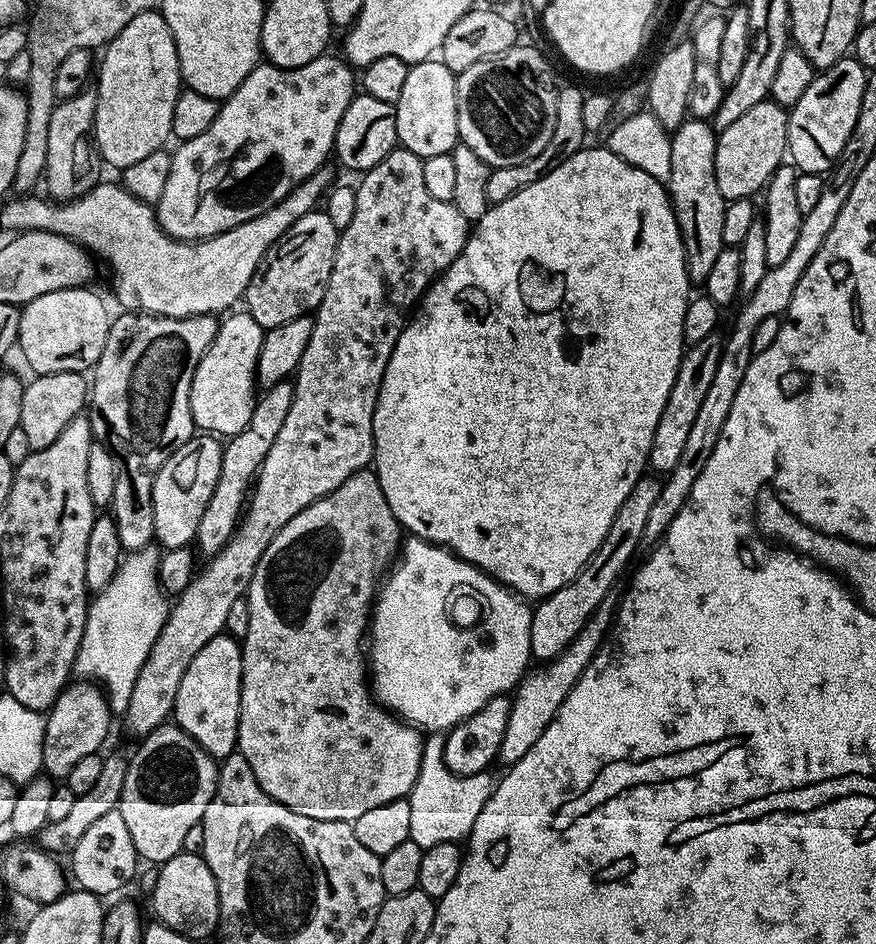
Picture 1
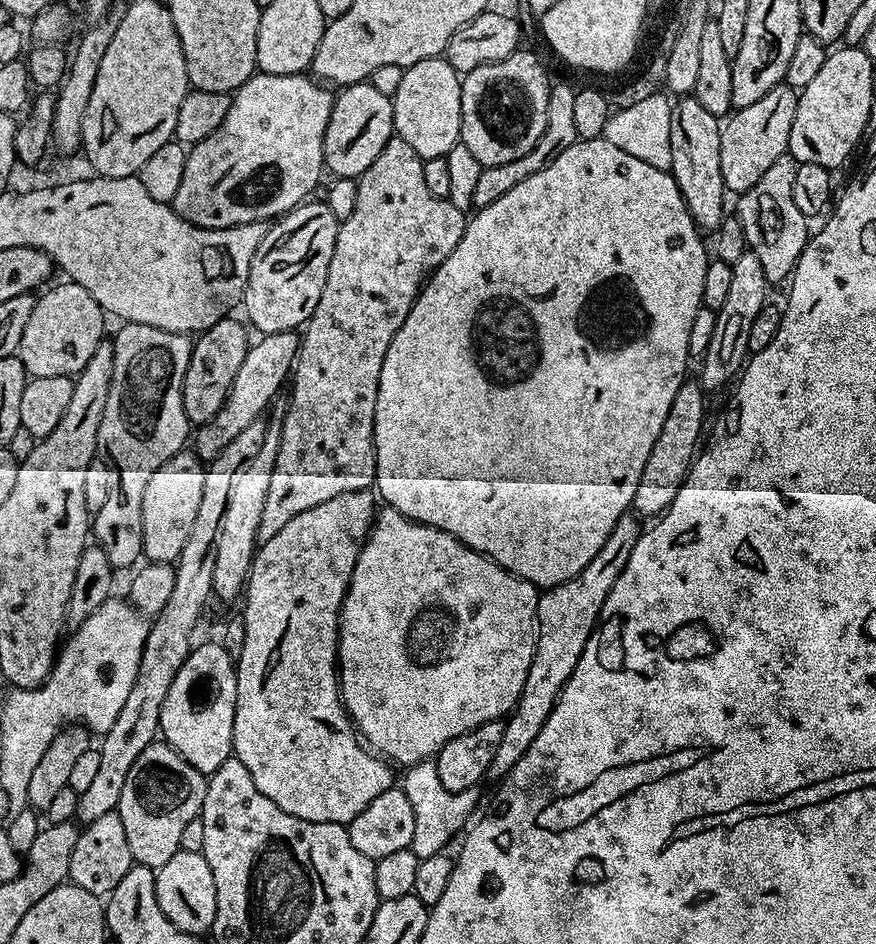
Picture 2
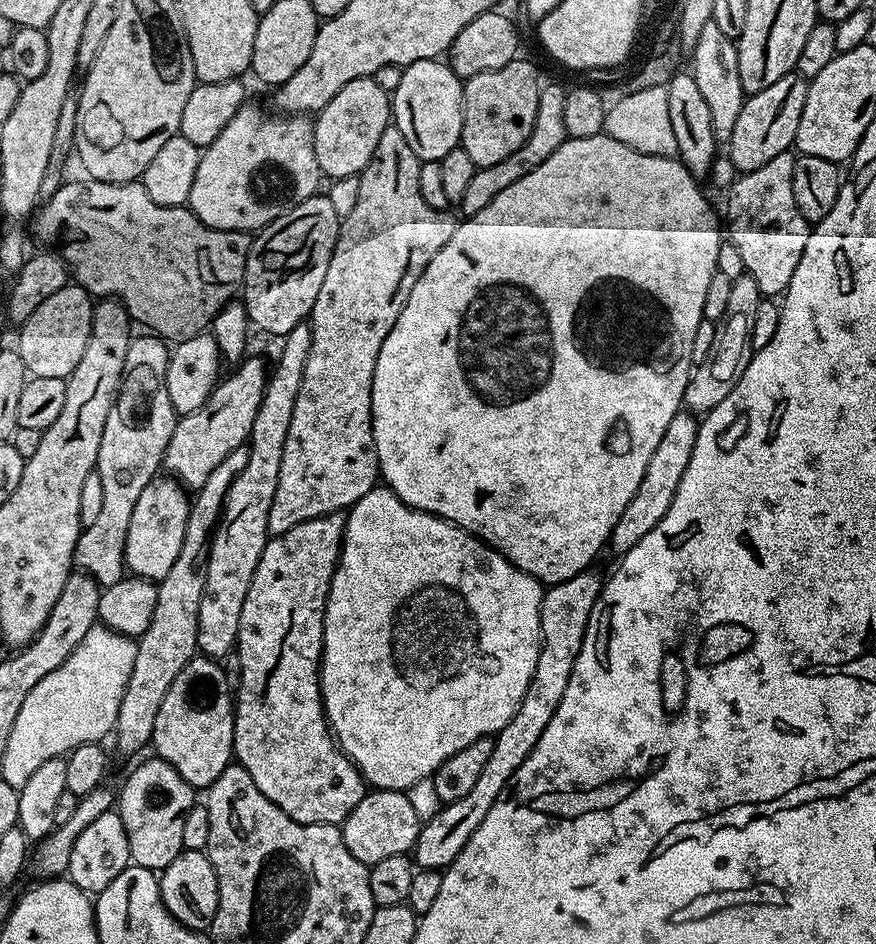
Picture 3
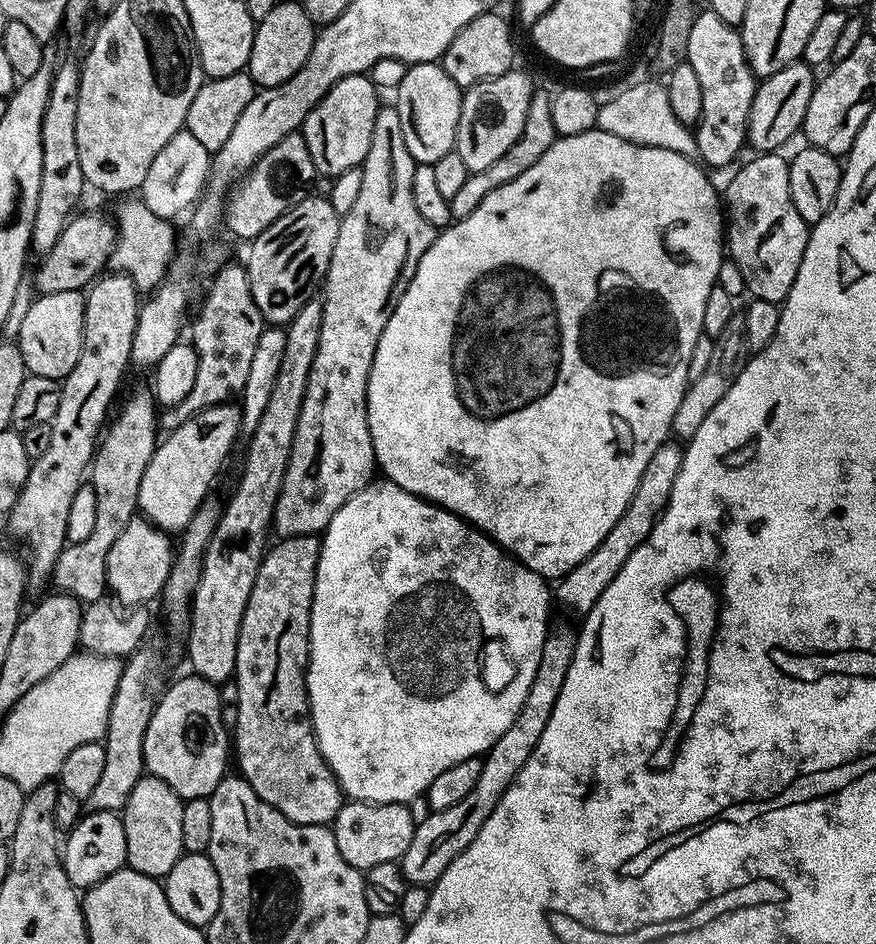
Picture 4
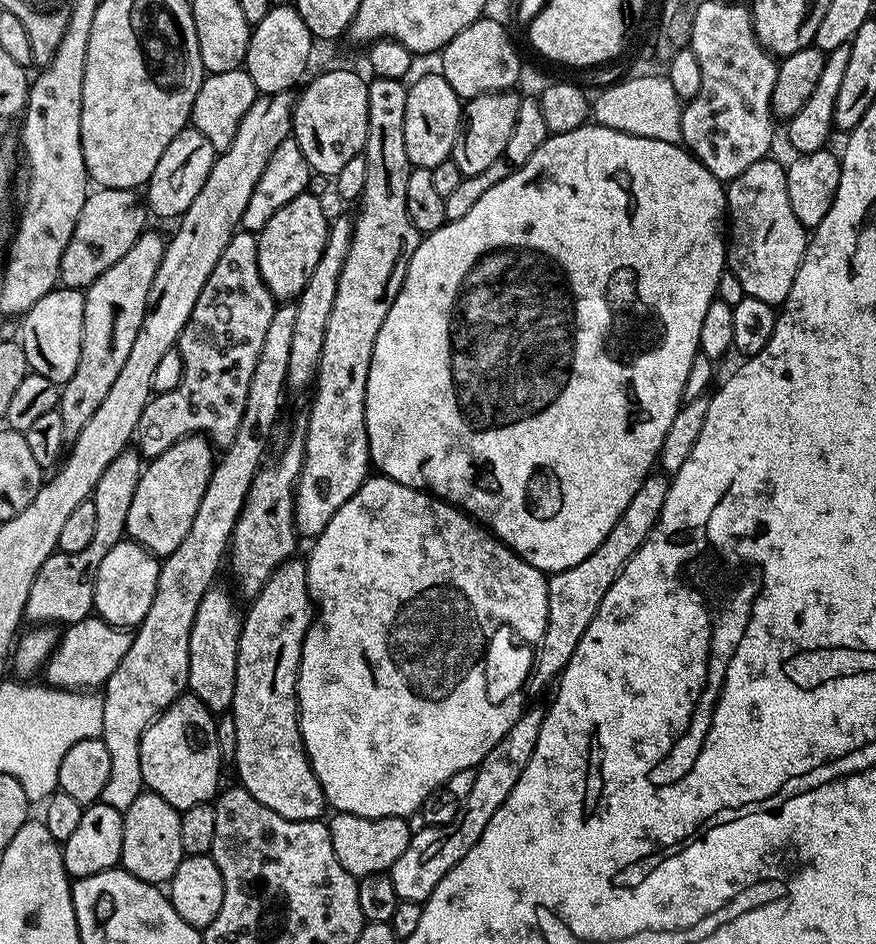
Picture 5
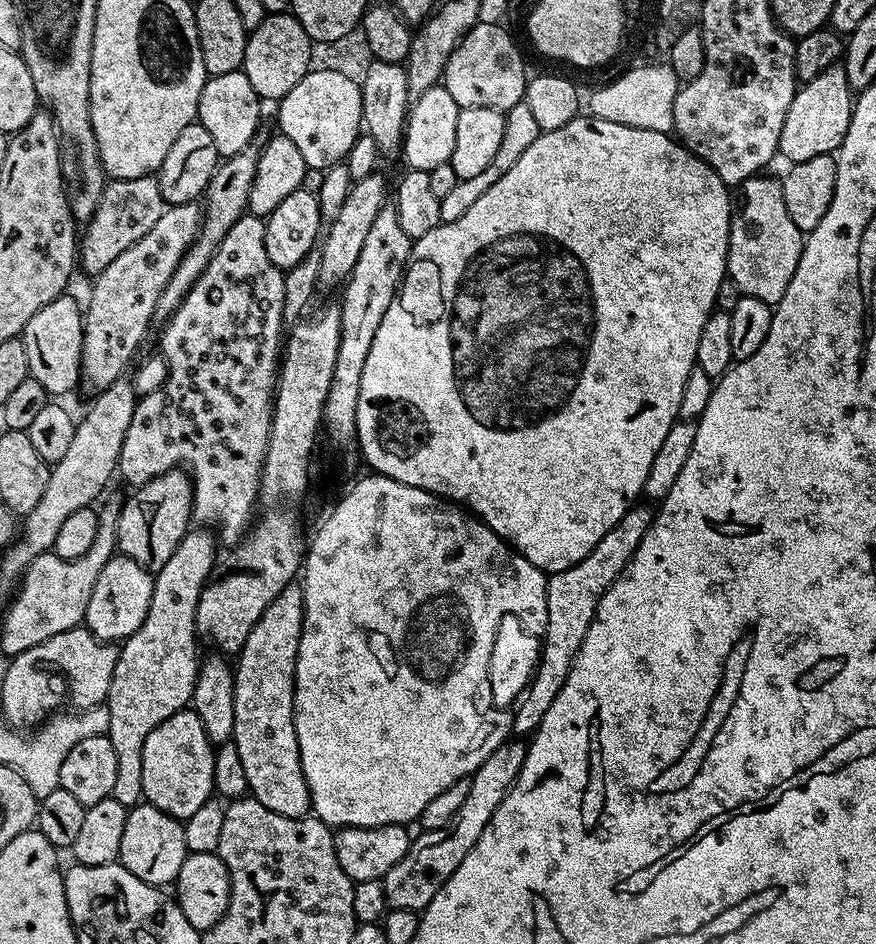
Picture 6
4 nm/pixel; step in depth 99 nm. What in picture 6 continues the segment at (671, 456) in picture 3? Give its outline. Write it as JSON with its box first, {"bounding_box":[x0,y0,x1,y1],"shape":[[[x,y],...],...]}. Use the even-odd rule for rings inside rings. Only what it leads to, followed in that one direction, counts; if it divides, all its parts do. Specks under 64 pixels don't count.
{"bounding_box":[510,507,653,738],"shape":[[[640,507],[629,508],[628,513],[603,536],[602,542],[598,542],[598,546],[582,558],[582,562],[548,576],[548,621],[540,646],[540,658],[531,680],[516,696],[510,709],[510,728],[517,737],[524,738],[535,733],[546,710],[550,710],[550,702],[558,698],[558,690],[562,690],[570,674],[576,652],[582,646],[582,638],[586,638],[586,630],[590,630],[590,622],[598,610],[602,594],[606,594],[606,590],[624,573],[646,530],[652,525],[653,509]]]}

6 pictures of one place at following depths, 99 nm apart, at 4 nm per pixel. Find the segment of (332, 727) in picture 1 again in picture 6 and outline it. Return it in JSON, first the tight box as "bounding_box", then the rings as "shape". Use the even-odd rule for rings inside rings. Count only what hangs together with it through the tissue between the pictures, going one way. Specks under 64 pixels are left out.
{"bounding_box":[231,582,312,818],"shape":[[[293,582],[266,606],[262,618],[250,630],[250,638],[241,646],[234,664],[236,689],[234,690],[234,730],[231,741],[236,744],[242,767],[246,770],[246,782],[251,799],[262,802],[266,810],[282,814],[286,818],[298,818],[312,812],[310,790],[300,761],[298,738],[296,737],[296,717],[294,697],[296,695],[296,655],[298,642],[304,625],[304,590]]]}

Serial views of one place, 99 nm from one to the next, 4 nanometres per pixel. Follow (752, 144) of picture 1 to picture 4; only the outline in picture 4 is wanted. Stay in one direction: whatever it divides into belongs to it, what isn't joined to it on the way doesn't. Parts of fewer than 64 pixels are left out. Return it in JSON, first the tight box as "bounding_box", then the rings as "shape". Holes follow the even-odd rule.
{"bounding_box":[747,59,818,153],"shape":[[[803,59],[790,66],[782,66],[778,74],[763,77],[756,85],[754,102],[750,106],[747,143],[756,147],[757,153],[775,152],[783,149],[783,144],[804,127],[806,110],[818,83],[817,73]]]}

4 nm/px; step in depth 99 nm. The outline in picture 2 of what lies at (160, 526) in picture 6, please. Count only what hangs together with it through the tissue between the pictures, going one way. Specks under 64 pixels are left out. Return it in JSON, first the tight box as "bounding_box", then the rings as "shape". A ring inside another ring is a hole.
{"bounding_box":[194,331,302,462],"shape":[[[299,331],[269,332],[259,337],[260,341],[249,347],[246,358],[242,360],[242,366],[238,366],[238,374],[230,386],[228,396],[223,406],[214,414],[214,418],[206,424],[201,424],[194,432],[194,451],[201,460],[210,462],[226,447],[250,422],[261,419],[269,411],[270,405],[277,399],[280,387],[289,383],[294,371],[296,356],[300,352],[302,339]]]}

